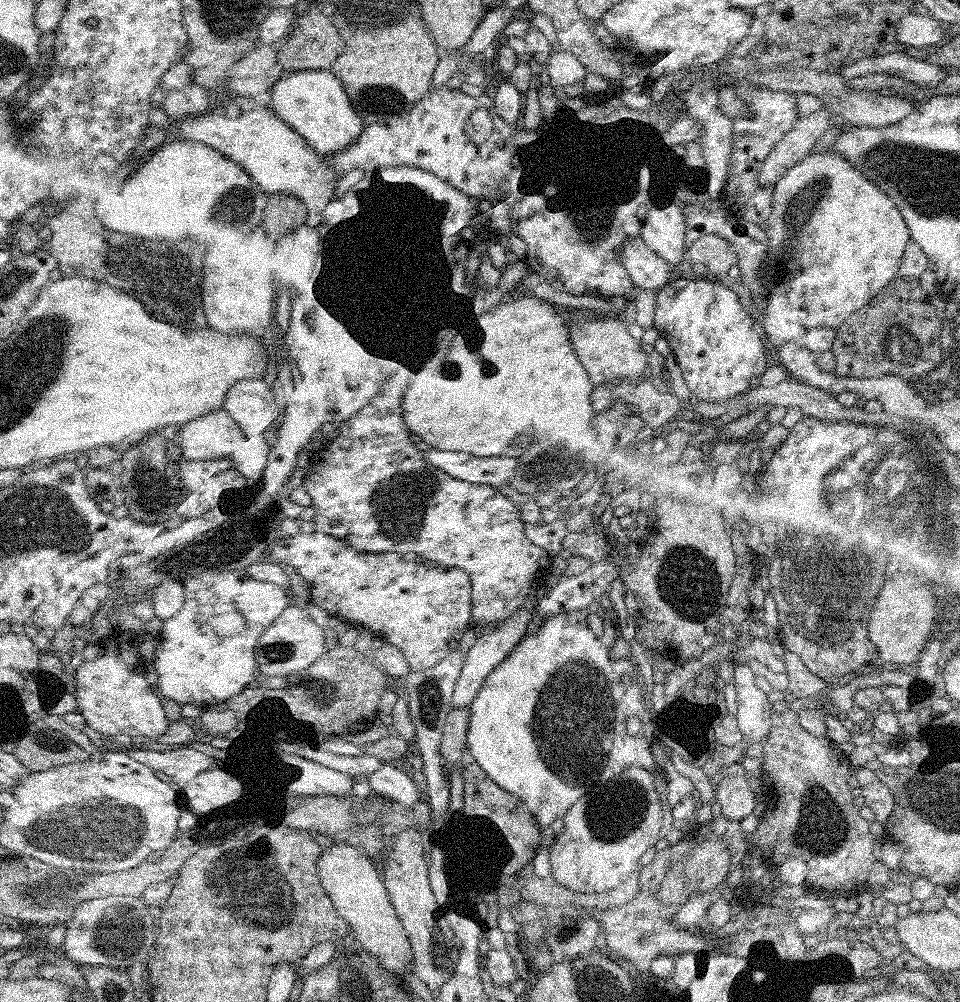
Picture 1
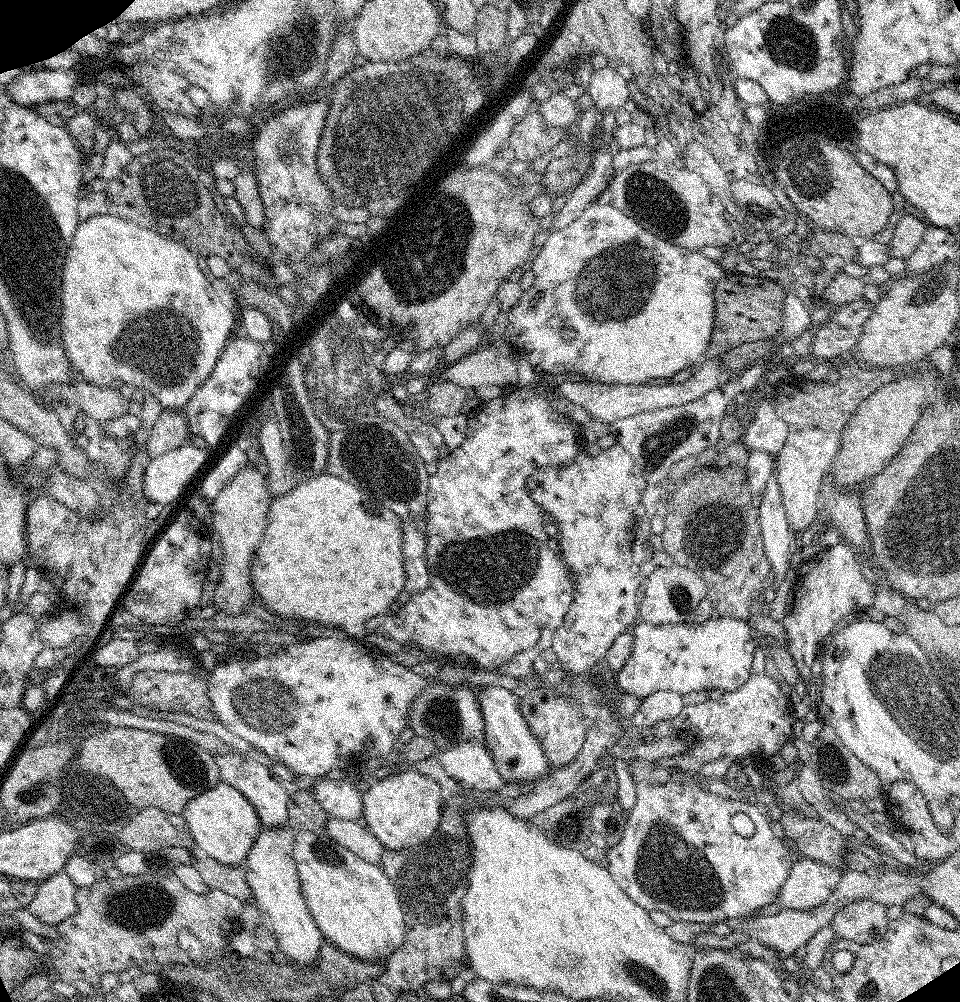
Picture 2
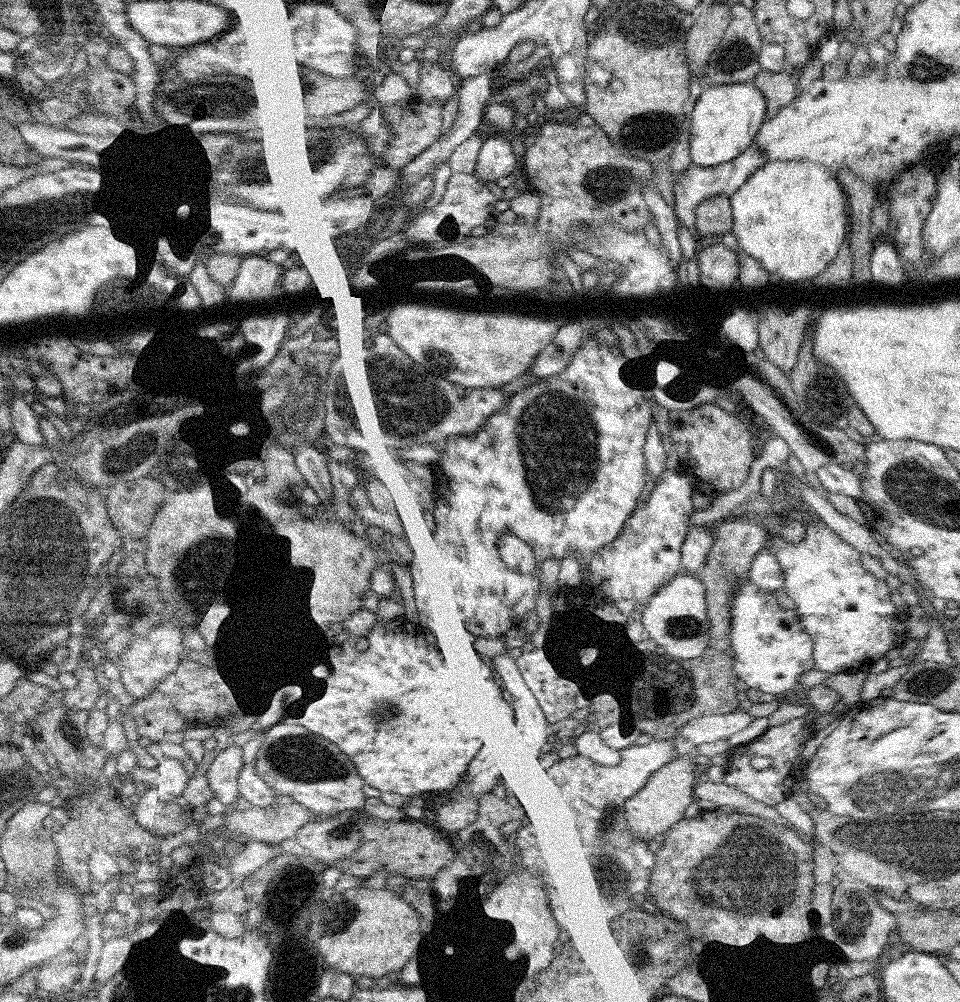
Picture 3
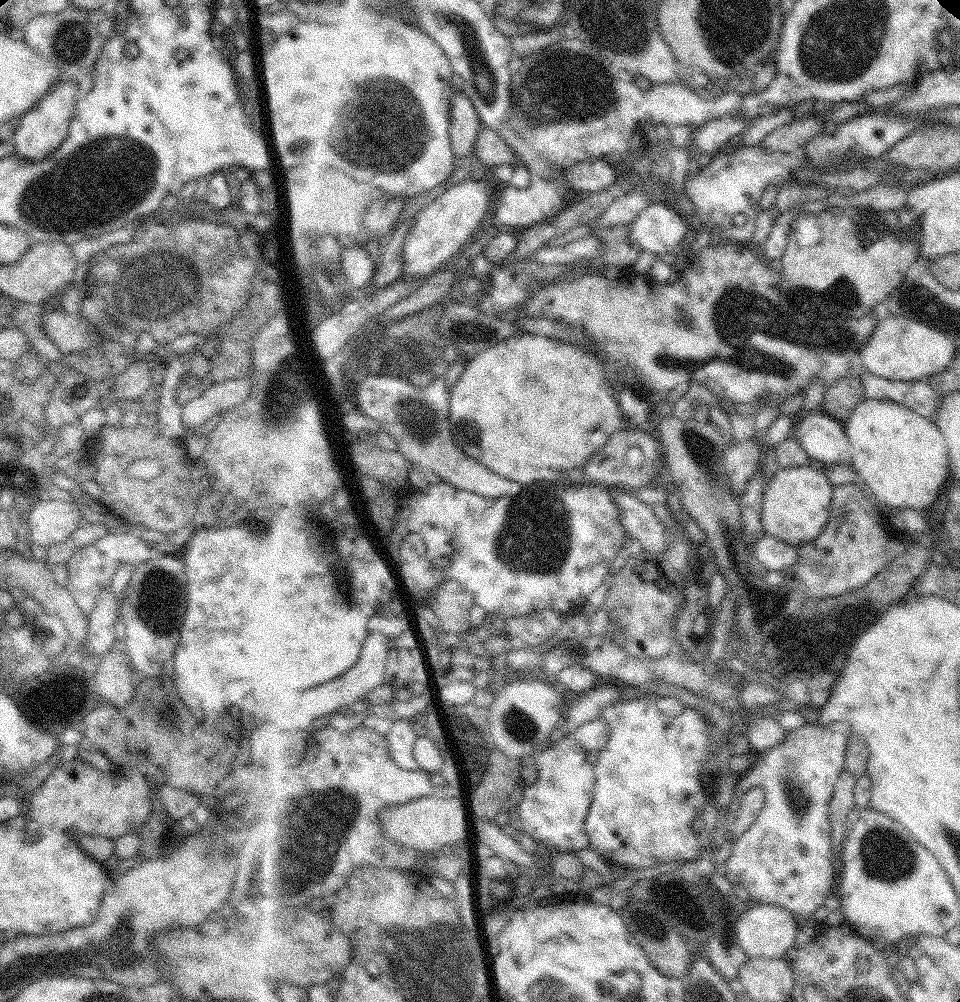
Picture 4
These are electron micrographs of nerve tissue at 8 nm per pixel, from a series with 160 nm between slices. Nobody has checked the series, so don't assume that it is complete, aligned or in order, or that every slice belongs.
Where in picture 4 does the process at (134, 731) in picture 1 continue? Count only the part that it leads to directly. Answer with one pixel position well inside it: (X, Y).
(647, 797)

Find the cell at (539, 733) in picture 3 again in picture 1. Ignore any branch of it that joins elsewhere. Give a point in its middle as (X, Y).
(488, 651)

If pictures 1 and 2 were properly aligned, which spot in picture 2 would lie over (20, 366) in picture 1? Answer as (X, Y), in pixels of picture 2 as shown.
(570, 962)

